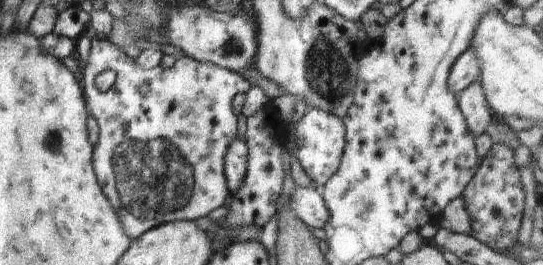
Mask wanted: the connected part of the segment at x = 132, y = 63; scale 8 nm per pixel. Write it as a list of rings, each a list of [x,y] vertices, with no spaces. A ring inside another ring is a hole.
[[[91,34],[91,49],[88,63],[86,63],[86,67],[83,67],[81,70],[83,73],[83,96],[85,97],[85,103],[87,104],[89,114],[94,115],[99,126],[99,139],[96,146],[93,147],[94,173],[98,175],[98,185],[102,187],[102,191],[104,191],[104,195],[108,197],[110,205],[114,207],[114,211],[116,211],[116,215],[118,215],[118,219],[120,219],[120,223],[122,223],[122,229],[126,231],[126,235],[128,235],[130,239],[136,240],[138,237],[144,235],[146,231],[172,221],[195,221],[200,219],[200,217],[206,217],[210,215],[212,211],[228,203],[231,194],[226,182],[226,173],[224,173],[224,155],[226,155],[226,151],[230,149],[230,143],[234,143],[234,137],[238,137],[238,115],[232,111],[232,99],[234,99],[238,93],[243,93],[251,89],[251,84],[246,81],[242,75],[225,68],[220,68],[209,62],[196,61],[196,59],[188,57],[188,55],[177,57],[175,65],[170,68],[159,66],[150,70],[144,70],[140,65],[136,65],[136,61],[128,57],[124,51],[112,45],[108,39],[94,34]],[[106,70],[116,72],[116,83],[114,83],[108,91],[99,91],[94,80],[98,74]],[[142,85],[148,87],[146,93],[140,91]],[[124,201],[128,203],[126,211],[124,211],[124,207],[122,207]]]

